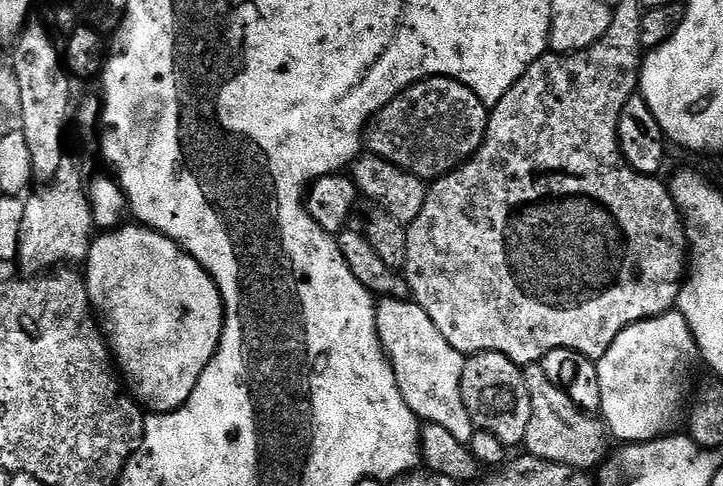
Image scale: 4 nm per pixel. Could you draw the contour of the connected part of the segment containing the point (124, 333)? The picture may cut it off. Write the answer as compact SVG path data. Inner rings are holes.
M120 226L115 230L108 230L97 235L88 251L86 283L88 297L92 303L92 311L98 317L98 323L104 333L105 341L111 355L114 357L115 367L122 373L123 387L127 389L132 399L140 405L141 409L152 414L177 412L186 402L186 398L190 398L190 394L194 394L194 386L198 386L198 378L202 378L202 370L206 370L206 366L212 361L220 345L220 339L224 333L224 303L222 302L220 287L217 286L214 278L210 278L207 270L190 253L183 252L170 238L166 238L160 232L154 231L153 228L143 226L135 226L136 228L124 227Z

